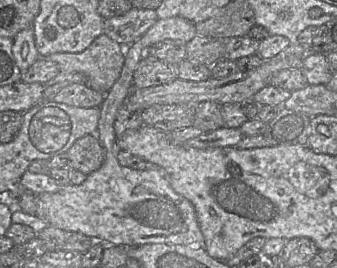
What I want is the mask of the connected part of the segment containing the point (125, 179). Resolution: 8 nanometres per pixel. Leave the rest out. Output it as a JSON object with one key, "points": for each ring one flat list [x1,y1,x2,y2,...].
{"points":[[170,17,158,19,140,39,124,47,124,64,120,76,112,88,105,94,104,101,99,106,100,116,96,136,104,149,103,164,96,171,87,175,81,184,68,184,61,186,57,192,37,194,36,217,50,226,82,233,94,241,99,241,106,245,135,247,149,243,166,243,203,247,204,237,193,204,172,188,170,180,163,169,149,166,142,170,136,170,121,166,117,159,120,148,118,147,117,137,114,132,117,112,133,89,134,71,149,47,163,40,176,40,188,43,195,36,196,28,194,23,183,17]]}

